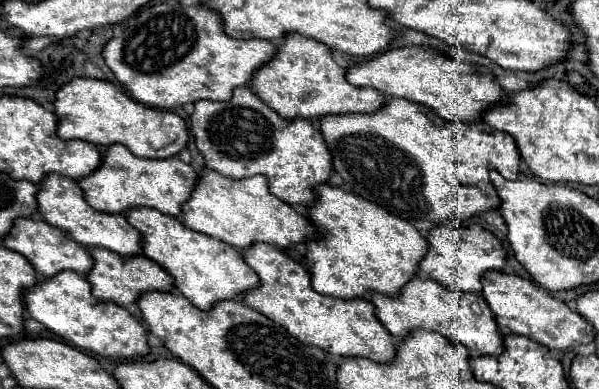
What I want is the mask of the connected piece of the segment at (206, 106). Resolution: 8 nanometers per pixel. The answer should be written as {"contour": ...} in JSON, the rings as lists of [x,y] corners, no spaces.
{"contour":[[[235,87],[233,97],[225,103],[195,101],[195,111],[191,115],[191,133],[209,169],[215,169],[217,173],[233,179],[261,173],[269,179],[271,193],[289,205],[309,205],[315,199],[313,187],[319,183],[325,183],[331,173],[331,153],[323,143],[321,131],[309,119],[279,117],[249,87]]]}

